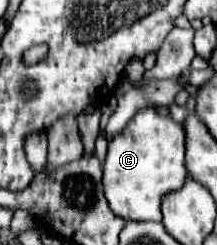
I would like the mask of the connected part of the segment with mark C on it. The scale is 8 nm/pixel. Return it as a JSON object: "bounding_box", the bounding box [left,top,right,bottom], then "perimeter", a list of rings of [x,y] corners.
{"bounding_box":[103,108,189,222],"perimeter":[[[155,108],[139,110],[131,118],[127,128],[109,142],[107,158],[103,164],[103,186],[105,186],[105,196],[115,216],[121,216],[125,220],[139,220],[139,222],[141,220],[161,222],[163,196],[183,188],[187,176],[189,172],[185,168],[185,130],[181,124],[173,122],[169,116],[157,114]]]}

